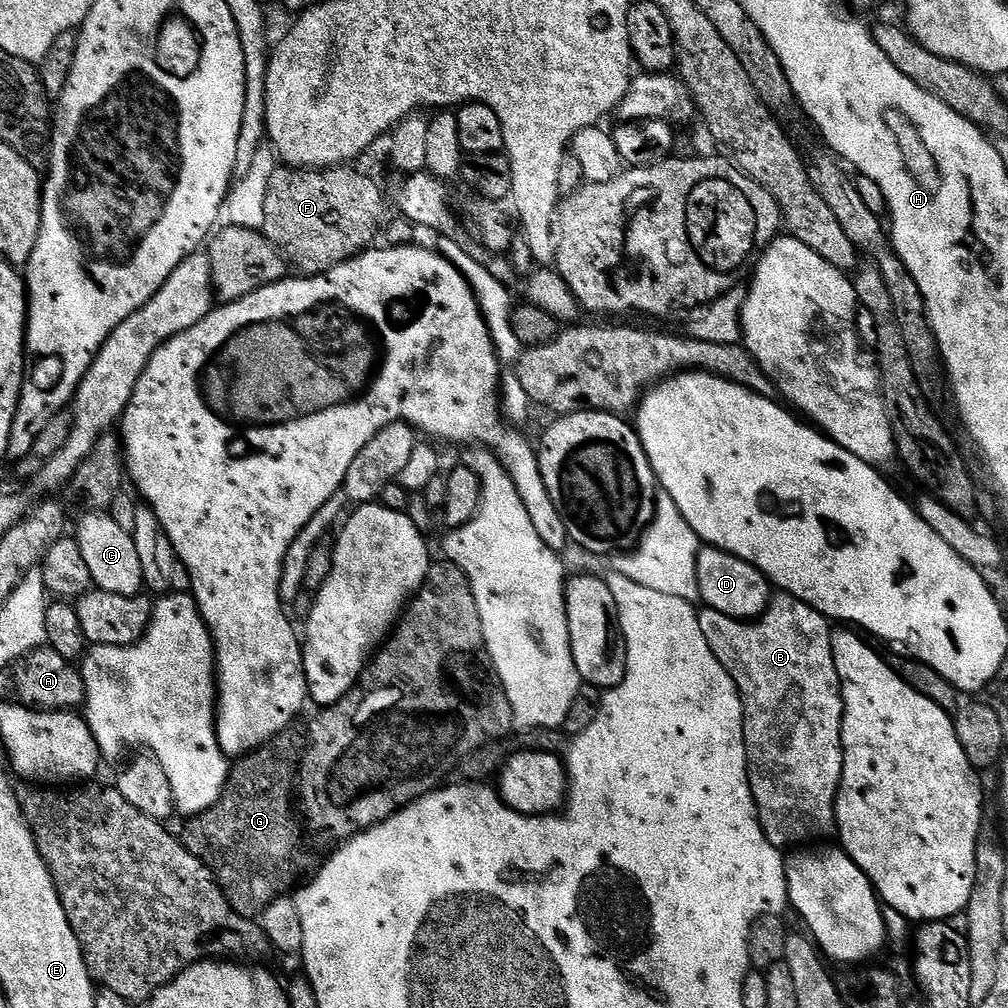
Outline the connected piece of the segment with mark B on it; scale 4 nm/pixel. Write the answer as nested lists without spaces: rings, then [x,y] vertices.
[[[788,592],[773,595],[764,612],[754,620],[735,620],[707,606],[701,607],[698,615],[702,635],[714,658],[722,662],[738,686],[744,703],[748,781],[766,838],[781,850],[805,842],[823,841],[836,832],[836,792],[840,788],[844,765],[841,740],[844,699],[834,665],[831,623],[808,603]]]

